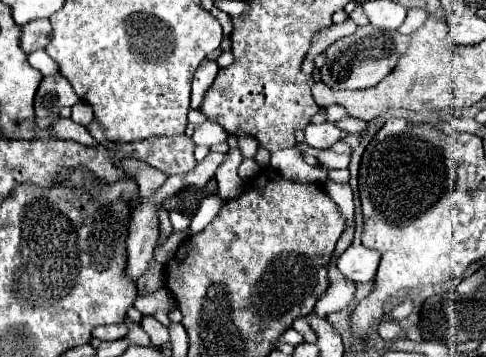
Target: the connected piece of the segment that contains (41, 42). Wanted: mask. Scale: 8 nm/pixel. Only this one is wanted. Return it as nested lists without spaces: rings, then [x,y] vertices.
[[[40,19],[40,21],[28,23],[28,25],[22,27],[20,45],[22,45],[22,49],[26,53],[44,49],[50,43],[50,33],[52,33],[52,27],[50,27],[48,19]]]

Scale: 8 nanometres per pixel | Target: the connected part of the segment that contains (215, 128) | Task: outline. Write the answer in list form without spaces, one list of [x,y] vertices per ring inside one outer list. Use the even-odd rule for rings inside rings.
[[[206,121],[206,123],[202,123],[202,125],[196,127],[196,131],[192,135],[192,141],[196,145],[212,147],[212,145],[218,145],[218,143],[226,141],[226,137],[228,137],[228,133],[220,125],[216,125],[212,121]]]

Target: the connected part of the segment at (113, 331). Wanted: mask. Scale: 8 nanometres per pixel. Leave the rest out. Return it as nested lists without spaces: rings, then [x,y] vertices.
[[[108,325],[108,327],[96,327],[92,331],[92,337],[98,337],[102,341],[112,341],[112,339],[118,339],[126,333],[128,333],[126,325]]]

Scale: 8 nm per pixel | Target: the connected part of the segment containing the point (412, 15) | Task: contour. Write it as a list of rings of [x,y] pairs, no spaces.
[[[410,9],[406,15],[406,21],[398,27],[400,33],[412,33],[416,27],[420,27],[426,21],[426,9]]]

